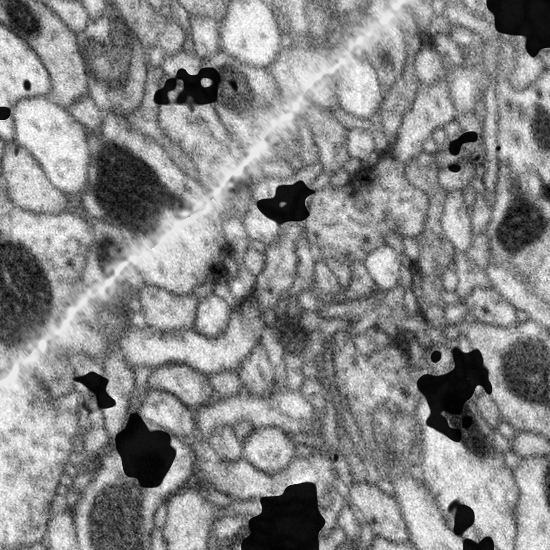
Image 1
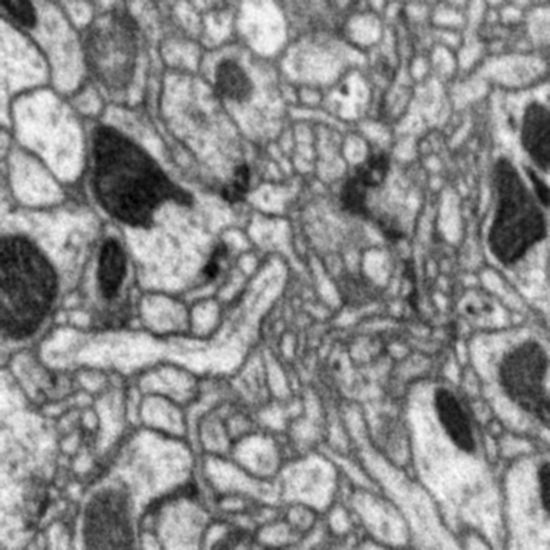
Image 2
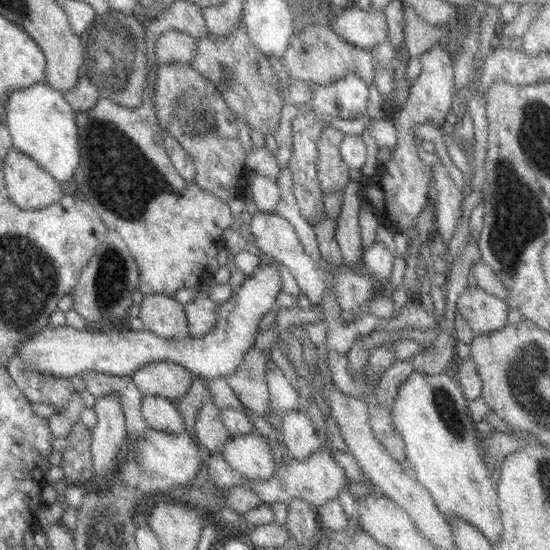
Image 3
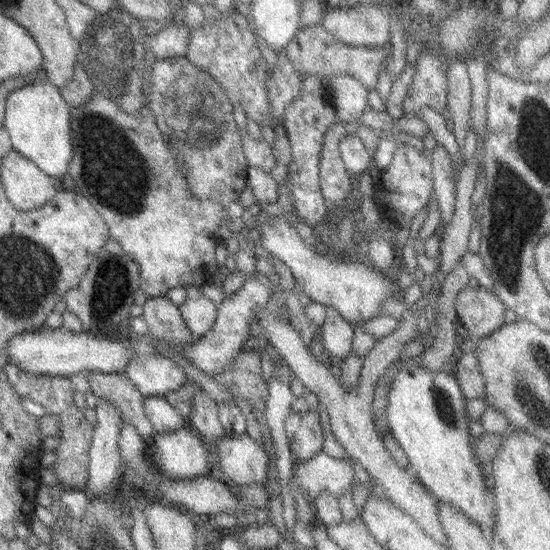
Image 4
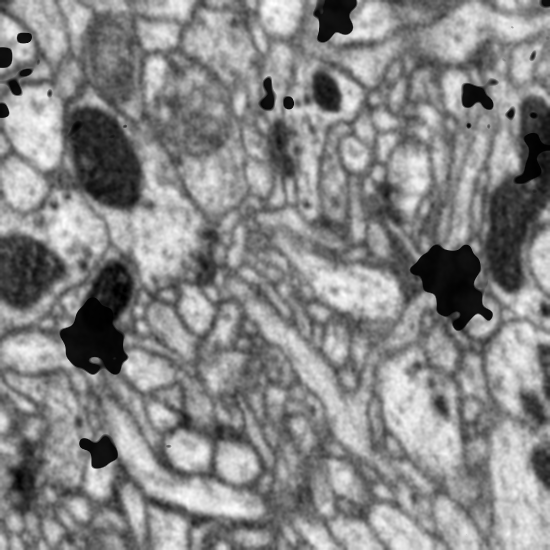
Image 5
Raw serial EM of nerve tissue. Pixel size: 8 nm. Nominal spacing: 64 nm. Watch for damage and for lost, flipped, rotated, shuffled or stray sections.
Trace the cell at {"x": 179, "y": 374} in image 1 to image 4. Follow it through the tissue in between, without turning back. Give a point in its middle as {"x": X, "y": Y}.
{"x": 155, "y": 376}

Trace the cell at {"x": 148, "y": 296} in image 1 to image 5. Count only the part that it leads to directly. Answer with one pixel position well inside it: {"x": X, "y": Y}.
{"x": 162, "y": 318}

